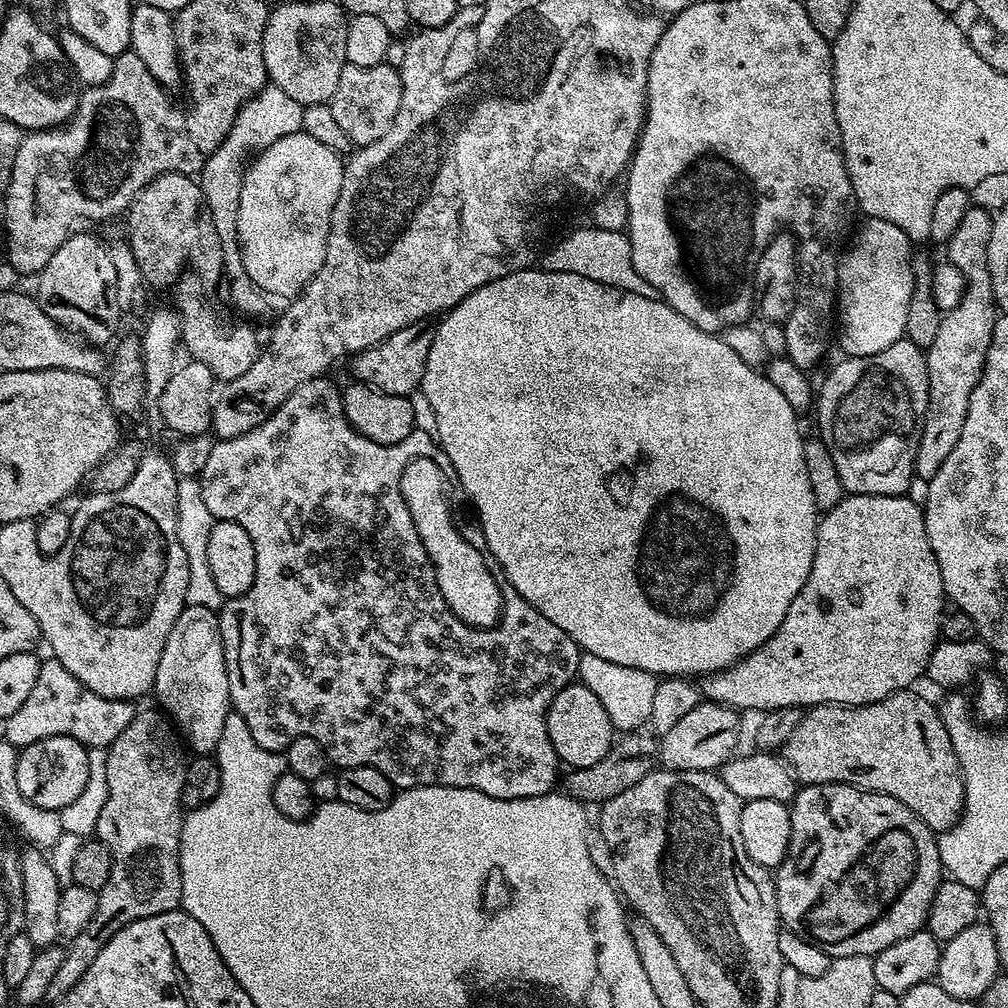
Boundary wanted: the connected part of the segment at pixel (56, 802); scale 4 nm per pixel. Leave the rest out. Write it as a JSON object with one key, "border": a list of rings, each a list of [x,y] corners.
{"border":[[[51,736],[19,749],[16,757],[16,785],[34,806],[59,813],[70,806],[87,786],[89,749],[69,736]]]}

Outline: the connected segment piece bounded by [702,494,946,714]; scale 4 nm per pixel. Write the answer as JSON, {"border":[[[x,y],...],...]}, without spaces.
{"border":[[[907,494],[902,496],[853,496],[845,495],[828,512],[819,517],[816,526],[816,549],[814,550],[814,566],[810,566],[810,574],[798,590],[798,598],[790,602],[790,610],[786,610],[786,618],[782,618],[782,626],[767,640],[762,647],[754,650],[737,664],[724,668],[721,672],[711,672],[702,680],[702,692],[711,703],[724,704],[728,708],[745,710],[753,708],[756,714],[763,714],[769,709],[780,707],[796,707],[807,710],[818,704],[873,704],[884,700],[890,694],[902,692],[913,687],[919,676],[923,677],[928,670],[930,654],[941,639],[940,622],[946,615],[946,593],[942,582],[942,570],[938,566],[938,558],[934,558],[934,550],[930,550],[930,538],[926,538],[924,525],[924,508],[915,504]]]}

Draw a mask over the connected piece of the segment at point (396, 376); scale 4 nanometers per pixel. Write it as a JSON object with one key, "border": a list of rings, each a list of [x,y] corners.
{"border":[[[431,319],[419,320],[410,326],[402,326],[390,338],[355,353],[351,357],[352,372],[357,381],[386,394],[411,397],[420,388],[426,374],[426,357],[430,354],[430,342],[434,342],[436,324]]]}

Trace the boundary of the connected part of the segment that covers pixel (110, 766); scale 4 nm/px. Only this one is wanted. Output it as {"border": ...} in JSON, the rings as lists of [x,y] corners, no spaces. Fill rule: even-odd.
{"border":[[[155,710],[137,711],[130,726],[126,726],[106,749],[108,793],[98,815],[94,836],[112,855],[110,878],[106,886],[100,888],[98,910],[94,910],[90,926],[70,942],[62,966],[58,967],[50,984],[49,1001],[62,999],[78,986],[82,974],[86,974],[94,958],[98,958],[102,946],[106,946],[122,926],[181,907],[180,831],[184,821],[180,799],[186,755],[169,717],[163,711]]]}

